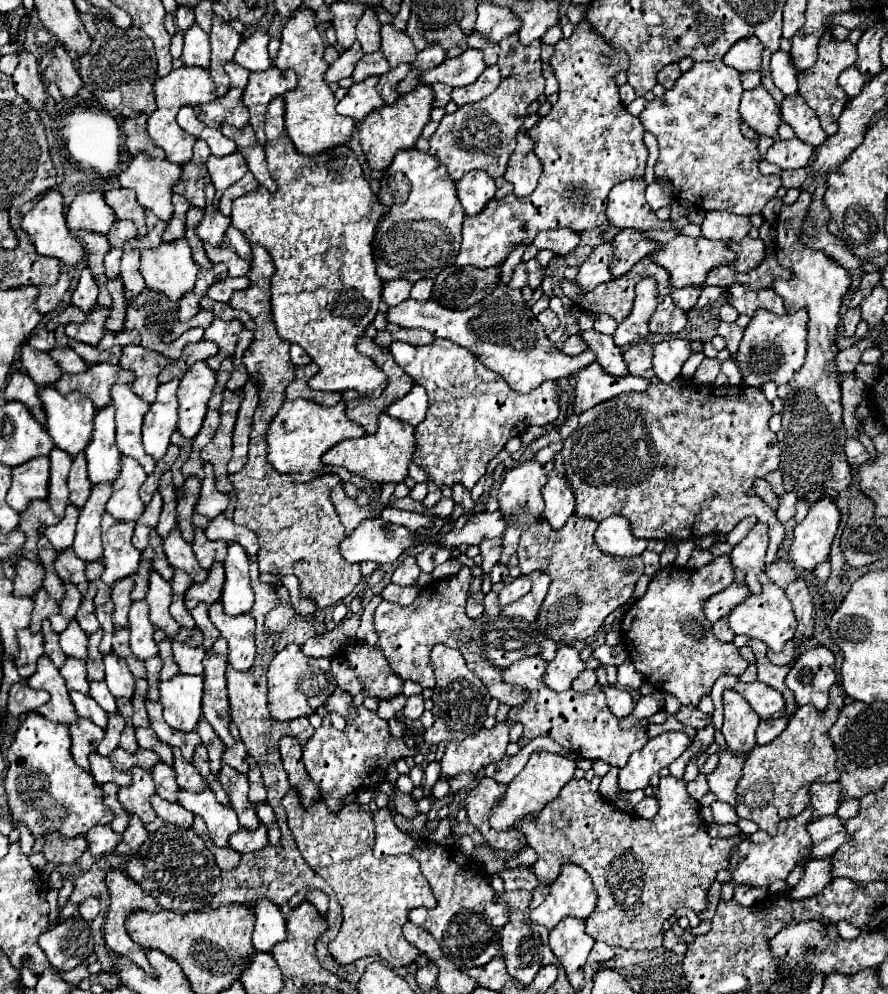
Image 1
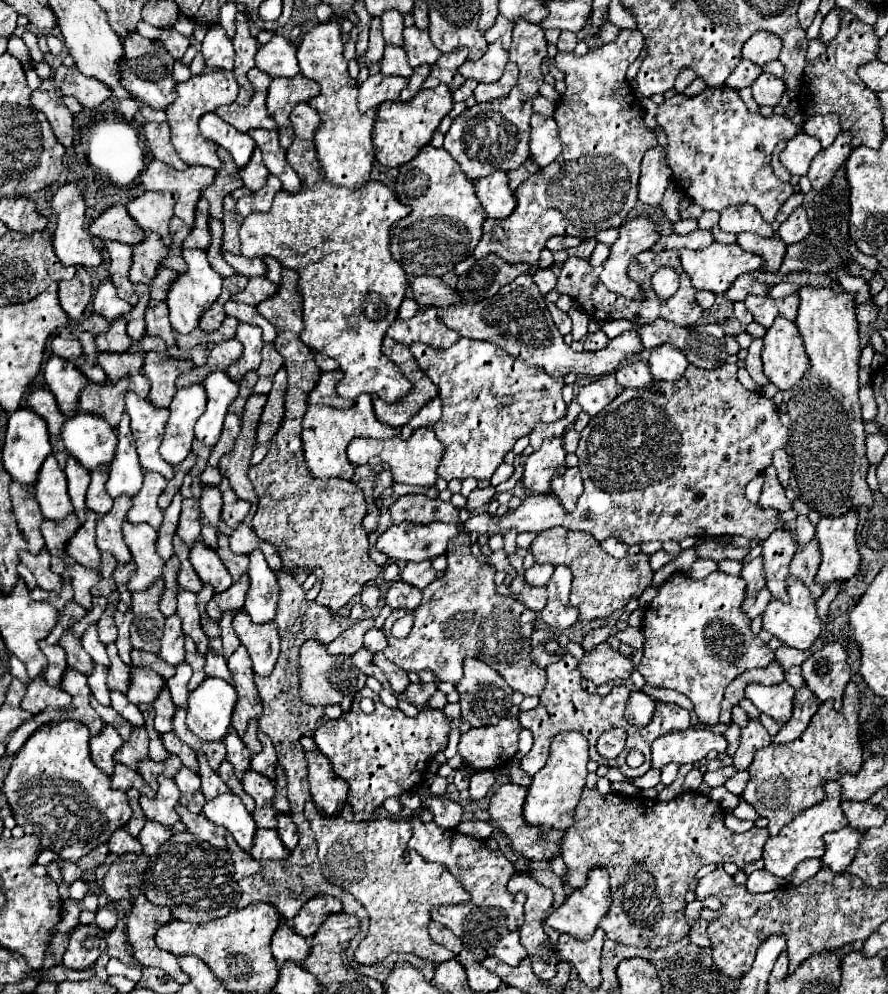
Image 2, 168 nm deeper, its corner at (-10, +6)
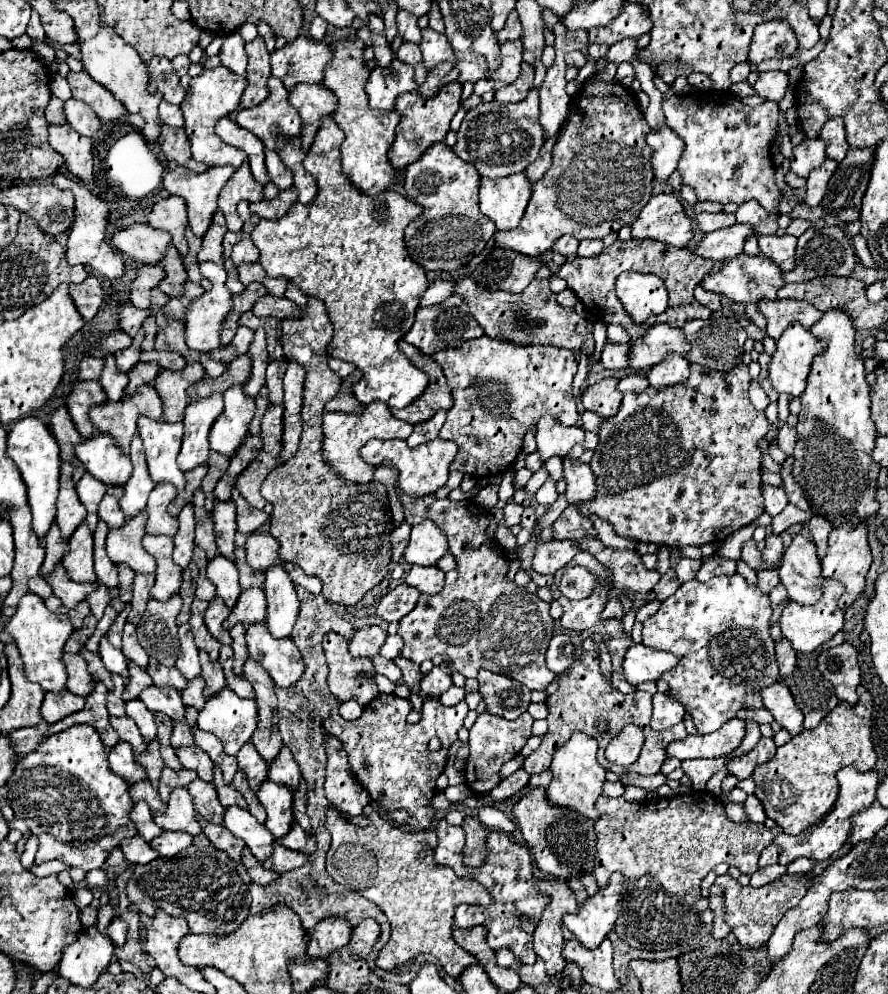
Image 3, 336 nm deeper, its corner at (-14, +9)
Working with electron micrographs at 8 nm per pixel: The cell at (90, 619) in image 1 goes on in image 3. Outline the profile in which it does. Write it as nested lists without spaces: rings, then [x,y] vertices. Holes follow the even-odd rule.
[[[128,606],[118,614],[118,618],[116,618],[116,622],[112,624],[112,628],[108,630],[108,640],[110,640],[110,644],[114,646],[114,648],[122,648],[122,628],[124,628],[124,624],[126,624],[126,616],[128,616]]]

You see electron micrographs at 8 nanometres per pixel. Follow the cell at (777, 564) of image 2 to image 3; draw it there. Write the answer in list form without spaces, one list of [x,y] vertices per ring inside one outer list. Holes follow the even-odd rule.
[[[798,534],[786,550],[780,566],[780,582],[788,590],[788,598],[798,604],[814,604],[822,598],[822,574],[816,546]]]

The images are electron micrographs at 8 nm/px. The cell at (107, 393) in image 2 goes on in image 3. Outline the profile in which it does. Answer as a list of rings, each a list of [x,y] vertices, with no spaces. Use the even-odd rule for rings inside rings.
[[[150,384],[140,386],[138,392],[134,396],[126,396],[126,400],[106,402],[90,410],[94,428],[98,432],[114,436],[114,442],[118,442],[118,446],[126,454],[130,452],[130,442],[138,432],[138,416],[146,416],[152,420],[162,418],[160,396]]]

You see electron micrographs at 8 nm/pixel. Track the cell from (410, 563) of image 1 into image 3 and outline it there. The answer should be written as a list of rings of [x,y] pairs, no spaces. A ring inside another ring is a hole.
[[[412,566],[404,582],[422,594],[436,594],[444,588],[444,576],[438,566]]]

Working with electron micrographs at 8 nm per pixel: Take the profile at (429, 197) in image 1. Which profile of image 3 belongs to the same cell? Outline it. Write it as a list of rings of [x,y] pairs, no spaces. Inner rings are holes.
[[[438,142],[432,144],[420,160],[406,168],[404,188],[408,198],[422,206],[422,216],[406,228],[406,248],[412,260],[426,270],[458,270],[478,256],[496,226],[480,212],[478,206],[480,176],[472,164],[460,160],[452,148]]]

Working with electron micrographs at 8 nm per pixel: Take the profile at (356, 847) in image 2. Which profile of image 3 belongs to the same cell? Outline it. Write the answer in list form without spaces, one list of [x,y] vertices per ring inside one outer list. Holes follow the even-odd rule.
[[[334,808],[326,812],[326,830],[332,834],[332,846],[326,858],[328,874],[338,884],[360,892],[364,898],[378,904],[392,924],[392,936],[376,960],[378,968],[392,970],[418,954],[432,954],[440,960],[446,974],[460,978],[460,972],[464,972],[466,966],[478,964],[478,960],[462,950],[452,938],[454,910],[458,904],[490,906],[494,904],[494,898],[482,884],[460,878],[452,868],[434,862],[434,848],[438,844],[436,832],[402,832],[392,820],[382,818],[380,814],[374,814],[370,824],[362,828],[348,822]]]

